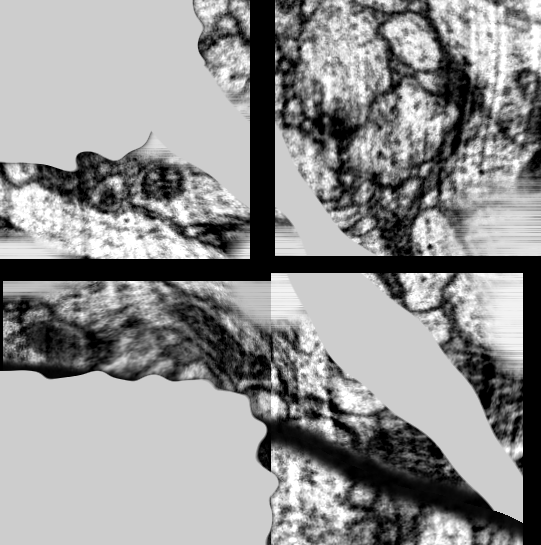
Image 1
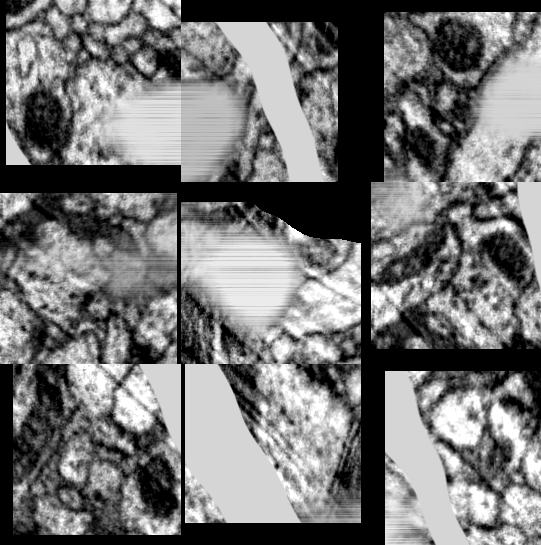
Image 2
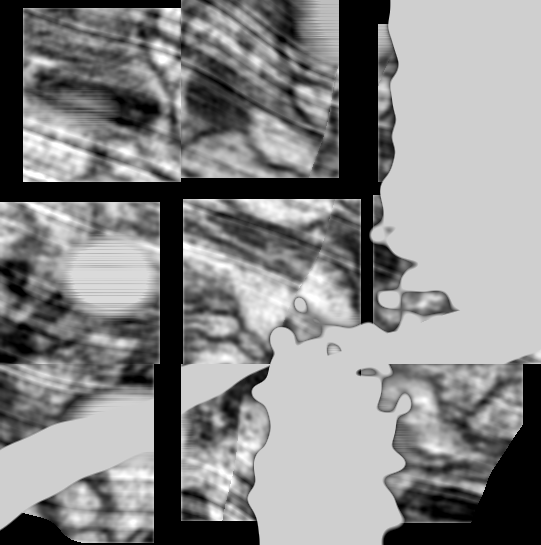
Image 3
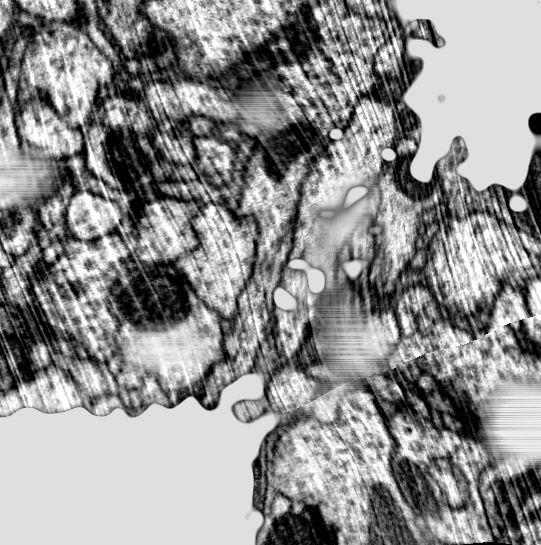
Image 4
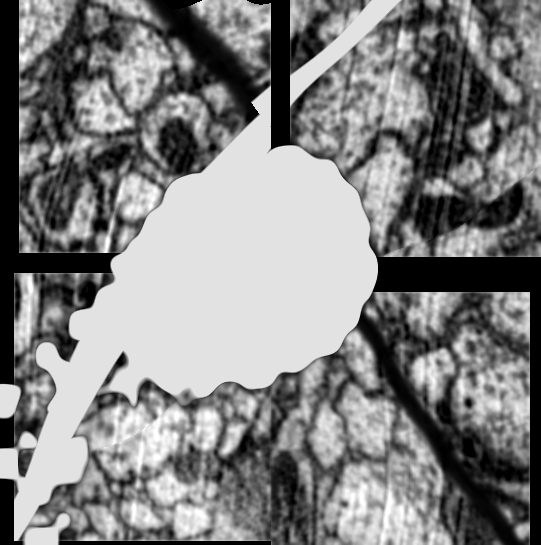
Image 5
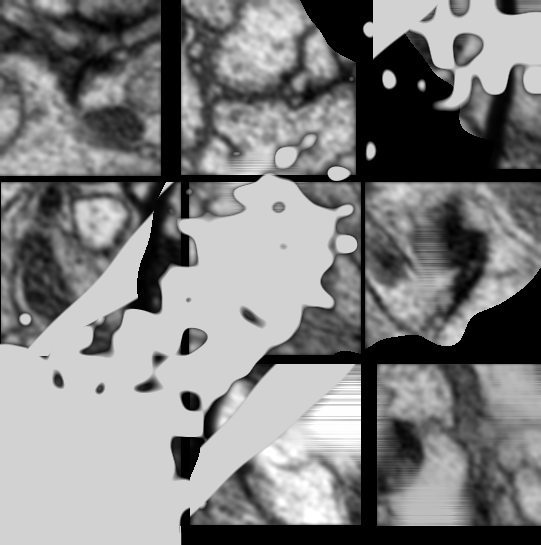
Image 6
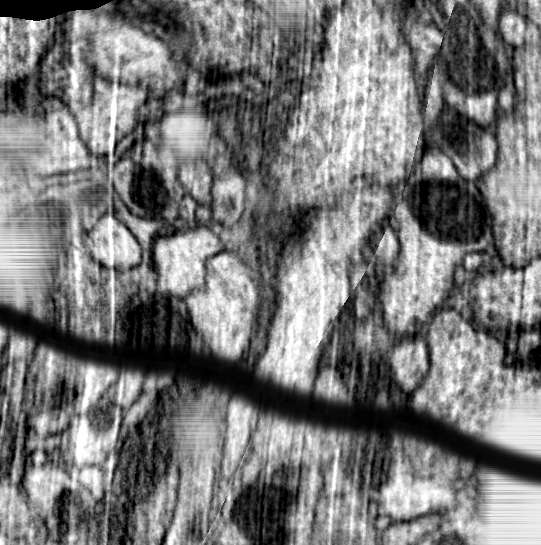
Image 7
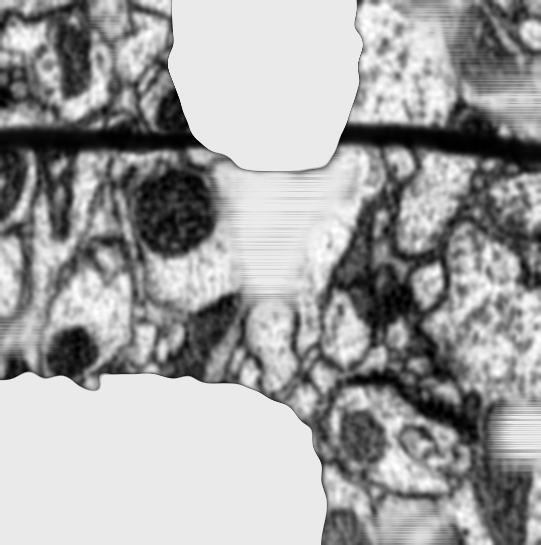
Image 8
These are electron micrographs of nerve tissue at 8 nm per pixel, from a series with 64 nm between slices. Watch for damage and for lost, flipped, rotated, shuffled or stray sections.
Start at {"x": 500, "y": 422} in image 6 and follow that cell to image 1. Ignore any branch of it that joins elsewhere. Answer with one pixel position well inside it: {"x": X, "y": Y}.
{"x": 147, "y": 243}

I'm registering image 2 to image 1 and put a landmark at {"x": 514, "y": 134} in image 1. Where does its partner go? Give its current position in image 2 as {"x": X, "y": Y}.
{"x": 451, "y": 276}

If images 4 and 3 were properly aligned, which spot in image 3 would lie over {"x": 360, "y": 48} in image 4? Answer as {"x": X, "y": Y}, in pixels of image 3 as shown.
{"x": 454, "y": 379}

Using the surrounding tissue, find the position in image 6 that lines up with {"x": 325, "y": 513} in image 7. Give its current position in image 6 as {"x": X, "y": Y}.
{"x": 491, "y": 189}

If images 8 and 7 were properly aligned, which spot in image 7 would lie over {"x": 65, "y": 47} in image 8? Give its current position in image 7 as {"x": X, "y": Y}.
{"x": 24, "y": 113}

